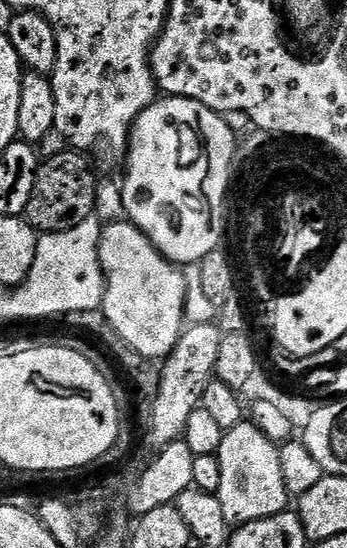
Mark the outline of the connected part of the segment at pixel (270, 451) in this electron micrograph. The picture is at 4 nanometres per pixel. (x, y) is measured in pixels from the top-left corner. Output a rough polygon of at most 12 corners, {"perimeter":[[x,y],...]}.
{"perimeter":[[253,421],[225,431],[217,456],[224,520],[287,509],[279,443]]}

